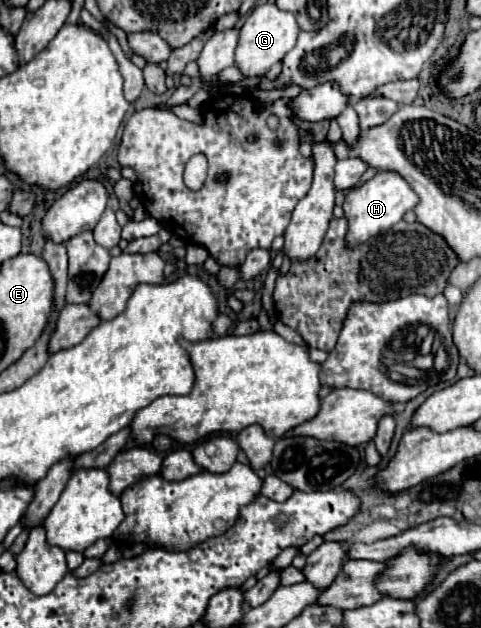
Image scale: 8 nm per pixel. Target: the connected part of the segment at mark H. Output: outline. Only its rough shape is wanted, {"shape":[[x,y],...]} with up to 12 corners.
{"shape":[[397,172],[349,190],[347,244],[387,232],[419,204]]}

